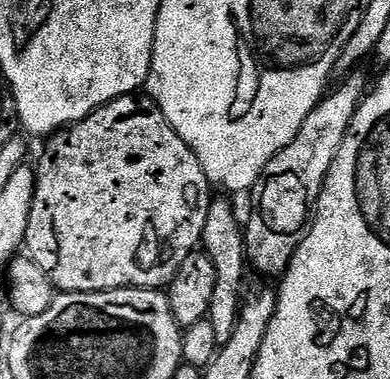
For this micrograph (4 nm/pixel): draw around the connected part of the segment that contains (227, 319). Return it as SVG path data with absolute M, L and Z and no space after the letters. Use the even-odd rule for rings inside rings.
M212 200L209 215L205 219L205 231L201 242L202 252L213 263L217 275L217 287L213 287L213 303L209 307L205 320L213 323L213 332L217 343L223 346L229 343L229 338L237 327L239 307L245 296L243 289L243 272L248 272L249 262L245 248L245 229L241 217L235 214L235 209L227 201Z

